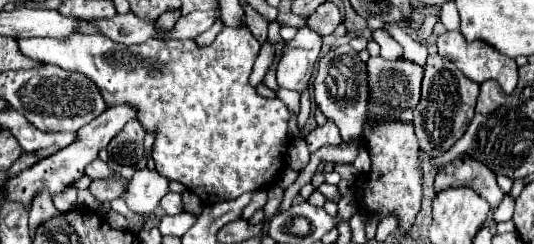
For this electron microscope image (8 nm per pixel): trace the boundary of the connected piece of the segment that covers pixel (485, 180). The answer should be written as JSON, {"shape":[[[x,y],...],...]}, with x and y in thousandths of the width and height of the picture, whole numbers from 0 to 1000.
{"shape":[[[876,639],[858,648],[835,689],[820,697],[820,721],[813,738],[816,787],[828,787],[835,770],[858,770],[858,762],[888,770],[888,787],[899,795],[918,836],[921,861],[933,852],[944,803],[944,787],[929,754],[929,713],[918,705],[918,689],[910,689],[906,672],[880,656]]]}

